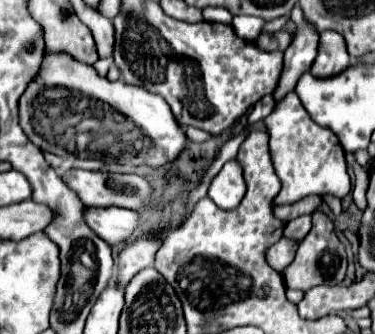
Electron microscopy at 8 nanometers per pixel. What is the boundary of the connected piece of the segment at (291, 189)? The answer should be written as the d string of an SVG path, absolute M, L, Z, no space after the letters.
M291 91L283 101L277 103L273 113L265 119L265 127L269 133L273 165L283 185L279 195L273 199L275 205L281 205L281 203L289 205L307 195L331 193L335 197L345 197L351 191L343 147L339 145L331 129L323 129L321 125L311 121L297 93Z

